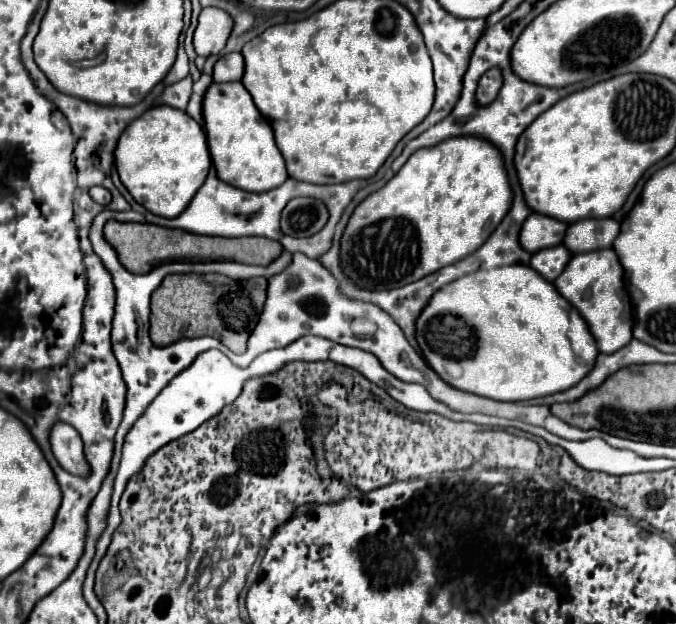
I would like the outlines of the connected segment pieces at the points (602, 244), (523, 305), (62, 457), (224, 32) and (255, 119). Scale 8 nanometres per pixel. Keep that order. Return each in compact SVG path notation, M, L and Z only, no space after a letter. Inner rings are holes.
M614 218L580 220L568 226L566 236L564 236L564 246L572 254L610 248L618 232L620 232L620 222Z
M524 264L472 271L476 270L468 272L466 268L466 276L442 286L416 320L416 342L430 368L440 374L444 382L476 396L500 402L520 402L564 392L576 386L576 382L592 370L600 354L596 350L596 338L592 338L580 312L566 302L552 282ZM448 360L456 360L462 366L460 378L452 378L446 372Z
M56 424L50 434L52 452L58 458L60 466L74 474L88 474L88 462L84 462L84 448L80 434L68 424Z
M202 8L198 18L198 28L194 32L194 48L198 56L218 54L232 30L232 18L220 8Z
M214 82L204 96L204 122L208 132L208 146L216 164L218 178L244 190L264 192L280 186L288 174L284 158L272 138L268 120L256 110L252 96L242 82Z

